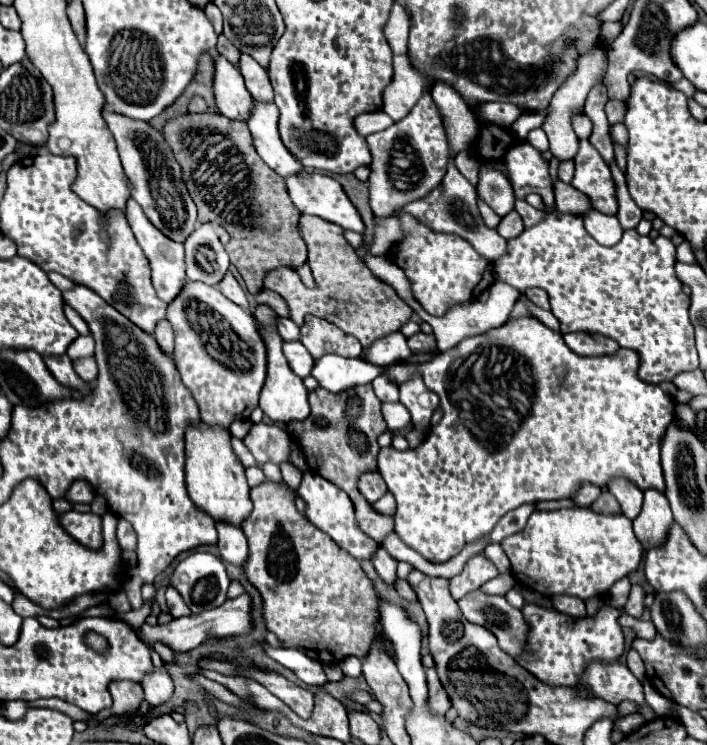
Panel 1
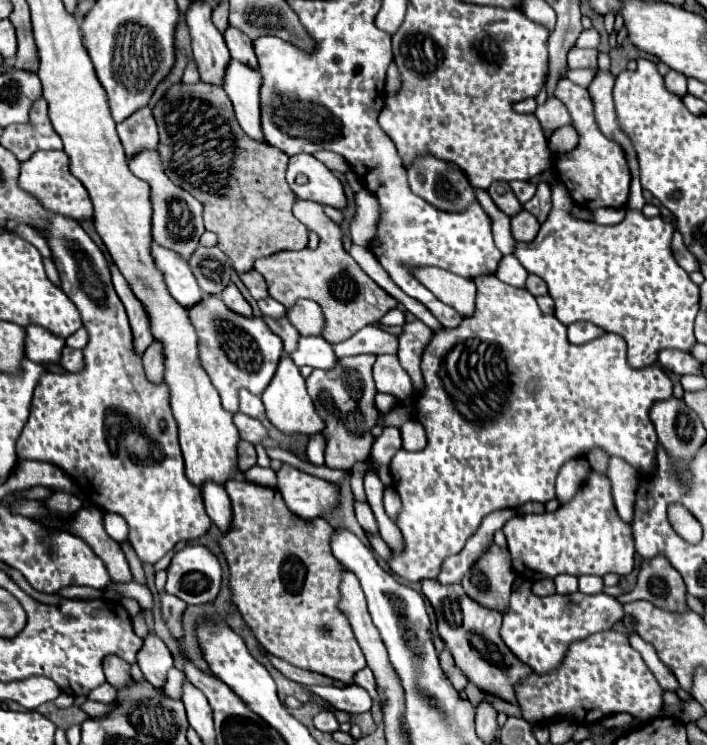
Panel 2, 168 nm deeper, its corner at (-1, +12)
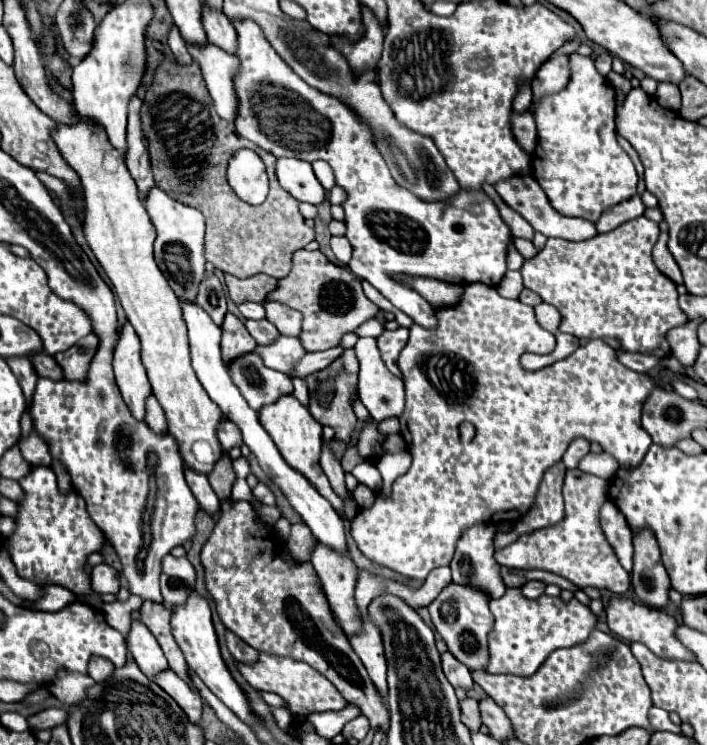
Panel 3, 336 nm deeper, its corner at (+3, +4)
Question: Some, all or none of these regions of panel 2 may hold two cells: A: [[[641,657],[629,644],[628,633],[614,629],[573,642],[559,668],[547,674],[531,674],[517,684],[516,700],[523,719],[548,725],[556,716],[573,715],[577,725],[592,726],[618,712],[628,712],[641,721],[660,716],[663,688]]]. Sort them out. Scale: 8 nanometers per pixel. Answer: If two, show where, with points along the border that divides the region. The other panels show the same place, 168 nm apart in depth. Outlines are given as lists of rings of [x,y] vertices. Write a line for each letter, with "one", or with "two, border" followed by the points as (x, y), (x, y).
A: one

